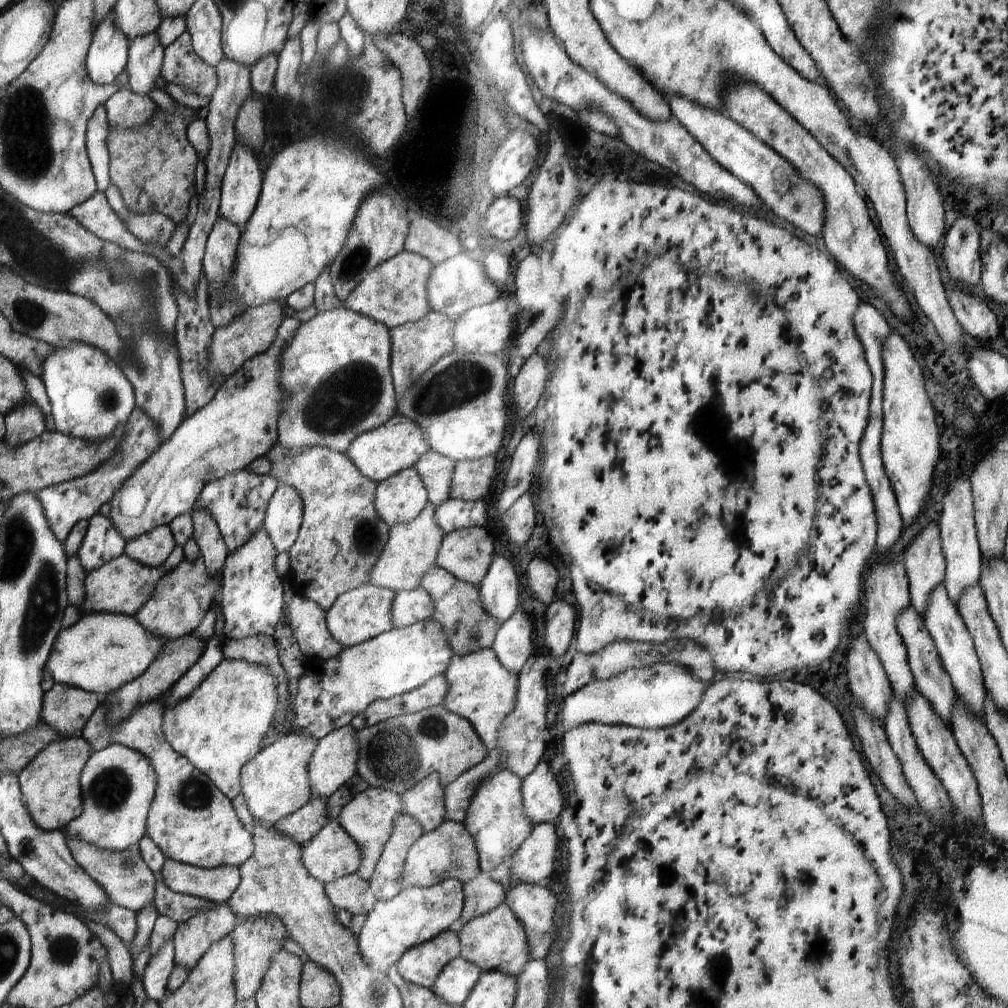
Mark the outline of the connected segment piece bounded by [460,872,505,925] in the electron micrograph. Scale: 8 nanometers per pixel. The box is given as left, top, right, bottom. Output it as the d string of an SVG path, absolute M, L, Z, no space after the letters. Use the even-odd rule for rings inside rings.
M482 872L476 876L476 879L467 883L466 894L466 907L463 916L460 916L461 925L470 922L476 916L482 916L482 914L494 910L496 906L505 902L504 886Z

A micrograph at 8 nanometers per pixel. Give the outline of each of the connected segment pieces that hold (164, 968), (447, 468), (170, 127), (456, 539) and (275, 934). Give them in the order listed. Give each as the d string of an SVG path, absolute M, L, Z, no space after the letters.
M172 940L166 942L166 946L162 946L162 950L158 950L158 954L154 954L146 970L142 976L144 984L145 997L147 1000L154 1001L157 998L164 997L169 990L167 989L168 978L175 967L175 952Z
M433 449L419 460L415 468L427 488L427 497L434 506L449 500L455 469L455 462L450 457L442 456Z
M186 110L184 115L174 115L172 117L160 116L151 122L146 122L140 128L130 128L130 130L109 130L106 140L106 148L110 154L109 176L111 184L114 184L124 200L124 204L130 208L130 212L136 214L161 213L168 216L176 225L183 223L188 206L192 202L192 192L194 192L194 164L196 164L196 148L188 140L187 128L188 118L193 117Z
M484 527L462 528L446 534L438 567L470 584L480 585L490 571L494 542Z
M267 915L262 917L250 917L246 922L240 922L235 926L235 931L230 935L232 948L234 949L234 975L231 981L234 986L236 1002L253 998L256 990L262 987L267 972L271 969L271 962L276 952L283 949L283 943L290 936L287 928L277 917Z

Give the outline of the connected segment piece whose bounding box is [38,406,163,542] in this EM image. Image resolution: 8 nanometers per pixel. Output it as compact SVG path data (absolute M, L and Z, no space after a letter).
M138 406L131 413L131 419L124 430L124 439L120 442L120 450L116 452L115 456L112 456L111 460L96 468L91 475L80 476L80 478L68 480L66 483L44 488L38 493L47 512L48 521L51 522L51 528L59 540L66 542L68 534L80 520L90 520L92 516L98 515L100 506L104 506L106 502L110 502L114 498L123 488L123 484L155 454L163 442L163 437L160 436L160 426L154 424L146 410Z

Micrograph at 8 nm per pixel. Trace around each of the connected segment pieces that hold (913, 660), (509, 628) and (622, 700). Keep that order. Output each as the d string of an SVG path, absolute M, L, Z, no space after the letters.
M910 605L898 617L896 628L898 628L900 636L902 636L907 651L908 665L914 678L916 691L920 692L928 700L928 704L934 708L934 714L940 716L942 724L951 727L952 710L956 708L957 703L956 693L948 674L944 672L944 666L940 662L934 640L929 636L924 620L916 614L914 608Z
M519 610L501 624L490 648L496 657L500 656L500 660L504 660L504 668L508 668L508 672L520 674L531 658L530 634L532 634L532 624L524 616L524 612Z
M660 662L654 666L626 670L610 680L594 680L564 698L562 725L567 730L590 722L628 724L638 728L666 728L690 716L702 700L706 684L683 665Z

